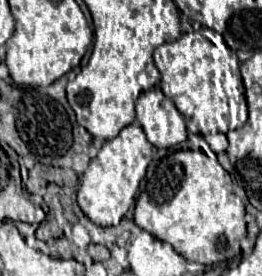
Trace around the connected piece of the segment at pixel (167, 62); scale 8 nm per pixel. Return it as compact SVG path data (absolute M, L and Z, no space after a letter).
M202 27L192 34L182 34L174 42L166 42L154 50L154 62L160 70L162 92L178 106L178 112L186 118L188 130L202 136L210 135L210 114L212 114L212 66L210 46L226 46L224 36Z

